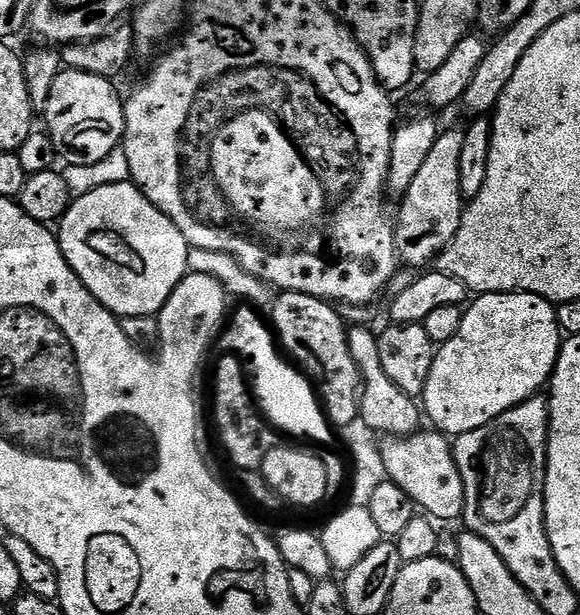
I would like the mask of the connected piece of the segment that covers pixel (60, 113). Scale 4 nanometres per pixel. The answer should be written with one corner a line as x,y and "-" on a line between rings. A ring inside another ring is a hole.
74,70
60,71
53,82
53,90
49,90
49,102
45,109
47,125
45,131
53,138
59,155
67,164
73,166
93,166
93,162
101,162
101,158
109,158
123,143
125,130
124,97
114,88
112,81
106,76
93,76
88,72

